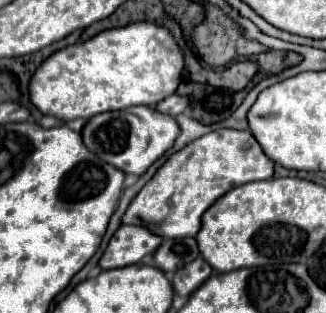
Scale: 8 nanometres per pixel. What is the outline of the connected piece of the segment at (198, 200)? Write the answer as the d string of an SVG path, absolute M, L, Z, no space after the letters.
M218 129L174 153L130 203L122 223L150 227L160 237L196 237L204 211L216 199L238 185L272 177L274 161L262 151L250 131Z

